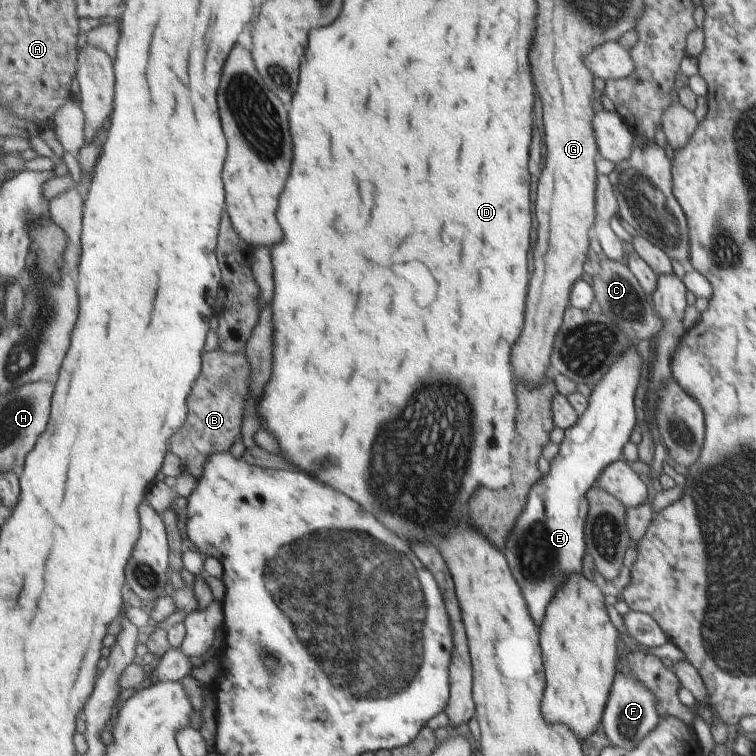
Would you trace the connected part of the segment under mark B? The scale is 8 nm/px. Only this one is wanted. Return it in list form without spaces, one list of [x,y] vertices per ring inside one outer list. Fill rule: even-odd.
[[[215,349],[205,354],[205,362],[201,362],[201,378],[197,378],[193,394],[189,394],[189,418],[185,418],[185,426],[181,426],[179,434],[173,434],[173,442],[169,442],[179,458],[181,470],[191,474],[193,478],[199,476],[207,458],[207,454],[197,452],[227,451],[233,441],[241,440],[239,434],[241,410],[248,391],[246,389],[248,381],[249,368],[244,352],[229,355]]]

